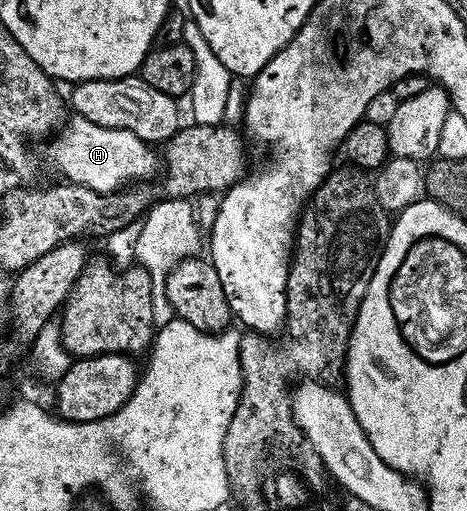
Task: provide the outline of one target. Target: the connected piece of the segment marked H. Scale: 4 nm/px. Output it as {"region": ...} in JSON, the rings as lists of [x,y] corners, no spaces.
{"region":[[[79,117],[69,118],[51,136],[48,159],[61,171],[63,178],[70,183],[80,183],[83,187],[98,193],[112,194],[131,184],[133,181],[148,181],[158,171],[158,155],[151,146],[139,139],[134,133],[117,127],[94,125]]]}

